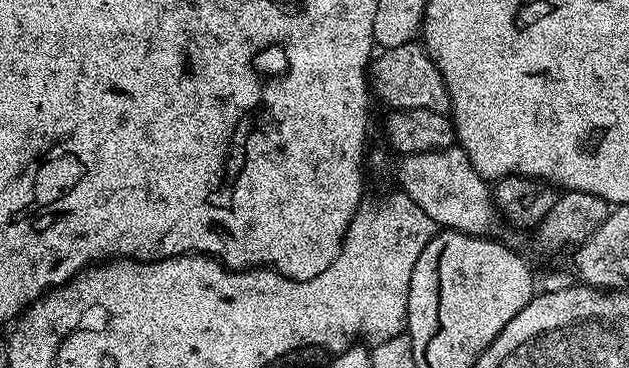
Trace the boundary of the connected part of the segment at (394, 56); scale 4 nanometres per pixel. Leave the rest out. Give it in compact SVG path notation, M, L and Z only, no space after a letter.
M420 41L399 44L399 48L390 50L382 49L380 53L372 59L367 78L371 83L372 93L376 97L378 94L389 105L389 108L393 110L423 108L442 112L450 109L449 93L443 76L437 65L433 63L433 57Z

